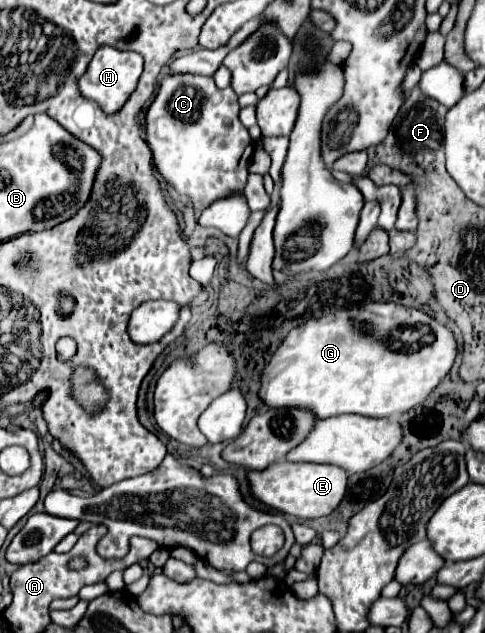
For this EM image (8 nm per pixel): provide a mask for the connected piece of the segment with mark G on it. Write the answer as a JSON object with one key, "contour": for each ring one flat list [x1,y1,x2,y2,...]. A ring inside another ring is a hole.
{"contour":[[368,303,364,305,364,313,328,313,322,315,320,319,310,319,306,323,296,325,278,345,278,349,272,353,270,361,264,365,260,373,260,389,258,397,260,401,270,407,270,409,282,409,282,407,298,407,298,409,308,409,314,413,316,419,326,419,342,413,358,413,364,417,392,417,398,413,406,413,418,405,424,403,424,399,432,393,432,389,440,383,440,379,450,371,452,363,456,357,456,341,454,335,440,325,436,319,428,317,426,313,404,307,398,303],[386,311,386,319,378,319,378,313],[358,321,364,321,368,333,364,335,360,327,356,327],[424,323,430,327,434,333,434,343,428,347,422,347,420,351,414,353,400,353,392,351,390,347,384,345,384,339,388,333,396,327,402,325,416,325]]}

